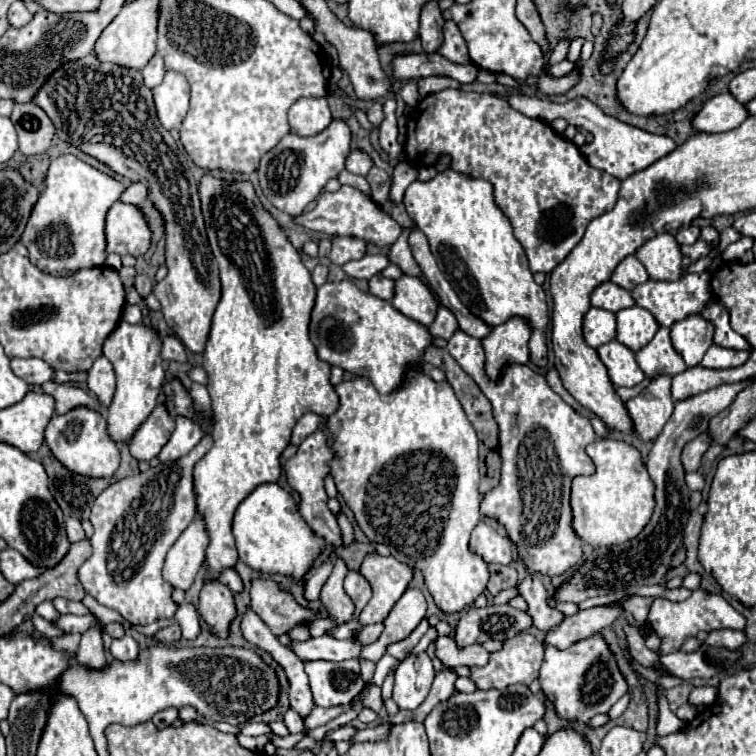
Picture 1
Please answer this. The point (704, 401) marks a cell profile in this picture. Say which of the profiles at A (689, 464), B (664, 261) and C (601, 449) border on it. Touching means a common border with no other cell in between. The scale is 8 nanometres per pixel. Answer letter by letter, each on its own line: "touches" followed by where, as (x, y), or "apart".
A: touches (682, 450)
B: apart
C: touches (650, 516)

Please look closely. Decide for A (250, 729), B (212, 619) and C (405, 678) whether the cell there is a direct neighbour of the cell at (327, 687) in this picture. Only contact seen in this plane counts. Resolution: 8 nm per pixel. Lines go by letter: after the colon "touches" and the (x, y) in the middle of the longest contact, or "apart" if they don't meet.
A: apart
B: apart
C: apart

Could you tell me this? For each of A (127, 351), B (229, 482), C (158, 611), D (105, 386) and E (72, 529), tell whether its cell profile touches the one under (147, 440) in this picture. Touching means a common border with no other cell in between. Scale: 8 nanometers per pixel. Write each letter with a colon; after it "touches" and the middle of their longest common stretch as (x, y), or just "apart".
A: touches (143, 421)
B: apart
C: touches (166, 410)
D: apart
E: apart

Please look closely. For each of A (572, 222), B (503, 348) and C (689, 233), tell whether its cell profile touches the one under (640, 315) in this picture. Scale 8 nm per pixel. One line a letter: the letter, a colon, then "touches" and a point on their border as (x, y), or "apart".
A: apart
B: apart
C: apart

